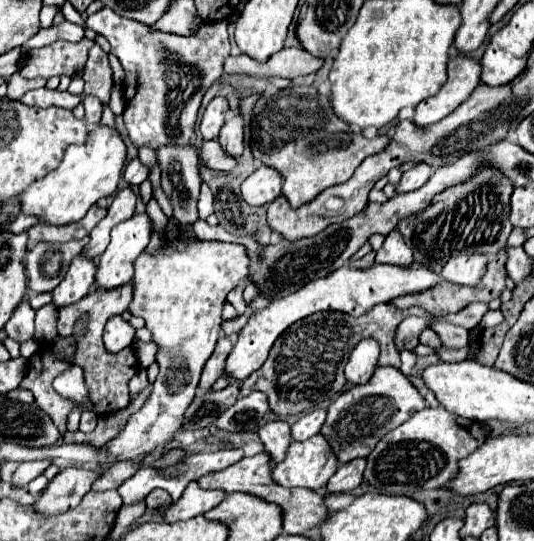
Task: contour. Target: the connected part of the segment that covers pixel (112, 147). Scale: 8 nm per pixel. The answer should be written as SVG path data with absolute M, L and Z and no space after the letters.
M97 125L89 131L83 145L69 145L59 167L45 177L37 179L29 191L19 195L21 207L27 215L37 215L41 223L65 225L85 217L91 205L101 197L109 197L117 191L121 171L127 161L127 145L121 133L109 125Z

